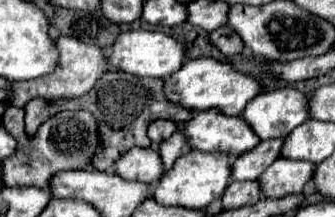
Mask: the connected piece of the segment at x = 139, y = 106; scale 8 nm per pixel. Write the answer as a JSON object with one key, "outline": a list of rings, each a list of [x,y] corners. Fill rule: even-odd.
{"outline":[[[108,71],[102,77],[102,81],[98,81],[98,85],[90,93],[86,93],[82,99],[80,97],[72,99],[72,101],[62,99],[56,103],[48,103],[44,99],[30,101],[26,105],[26,129],[38,129],[40,123],[44,123],[50,115],[58,113],[60,109],[90,109],[98,117],[100,137],[104,143],[102,153],[98,153],[98,157],[94,157],[94,167],[98,171],[108,171],[112,167],[112,163],[132,147],[150,147],[146,129],[152,121],[166,117],[176,123],[182,123],[182,121],[190,121],[194,115],[194,111],[184,109],[182,105],[176,105],[166,99],[162,79],[136,77],[136,75],[128,75],[122,71]]]}

